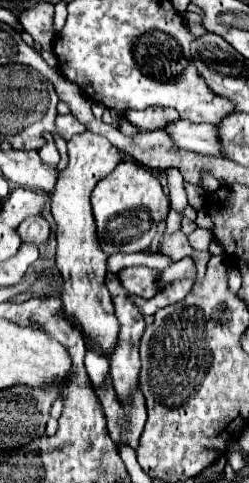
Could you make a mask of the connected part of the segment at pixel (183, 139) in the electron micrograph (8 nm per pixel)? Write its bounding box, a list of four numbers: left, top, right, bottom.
[167,119,225,157]

